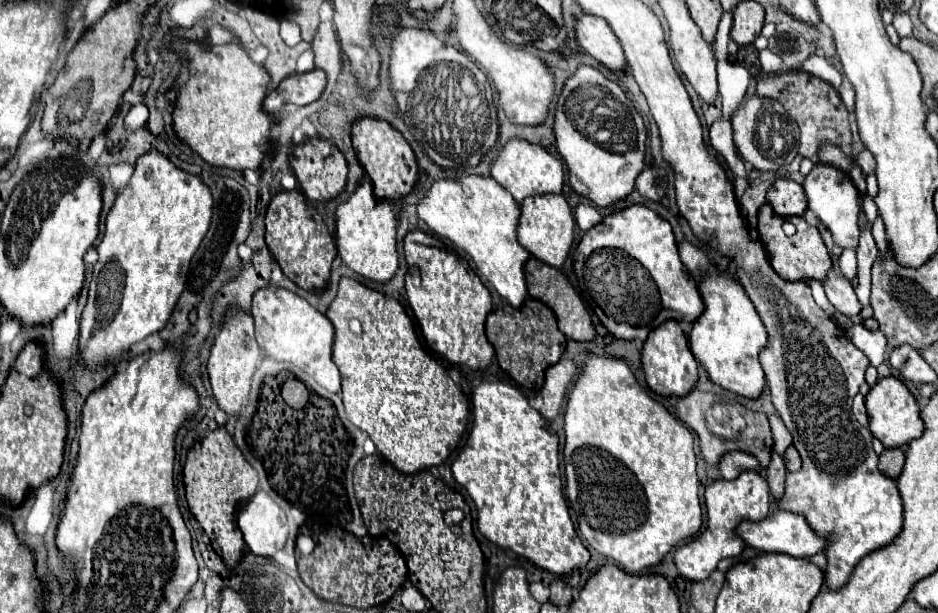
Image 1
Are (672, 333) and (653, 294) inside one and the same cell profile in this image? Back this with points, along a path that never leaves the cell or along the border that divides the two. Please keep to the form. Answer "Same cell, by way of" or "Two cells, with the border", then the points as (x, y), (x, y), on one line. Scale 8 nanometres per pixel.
Two cells, with the border (641, 343), (647, 340), (648, 334), (652, 330), (655, 330), (668, 320), (676, 320), (676, 322), (682, 325)

